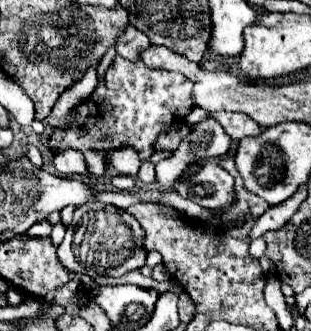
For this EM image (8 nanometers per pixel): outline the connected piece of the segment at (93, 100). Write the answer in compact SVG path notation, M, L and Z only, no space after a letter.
M115 57L113 65L105 73L105 85L97 85L89 99L77 105L77 113L81 115L71 123L65 131L55 131L51 137L51 151L59 153L65 149L97 149L111 151L125 145L131 145L139 151L141 159L147 159L153 153L153 141L157 133L175 121L183 121L183 117L193 107L189 99L193 83L181 73L147 69L143 61L127 61L123 57Z

